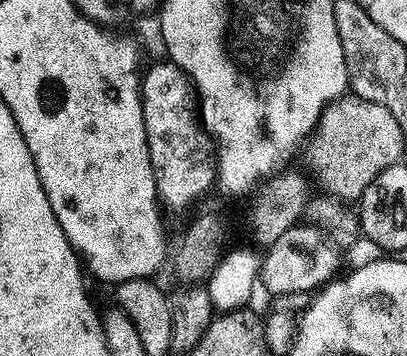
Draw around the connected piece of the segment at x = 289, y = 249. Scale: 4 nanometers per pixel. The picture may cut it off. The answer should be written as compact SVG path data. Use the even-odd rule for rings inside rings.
M298 223L279 239L275 239L263 253L259 281L273 293L309 293L320 290L330 284L337 273L337 268L343 265L343 257L338 246L334 245L316 225Z

